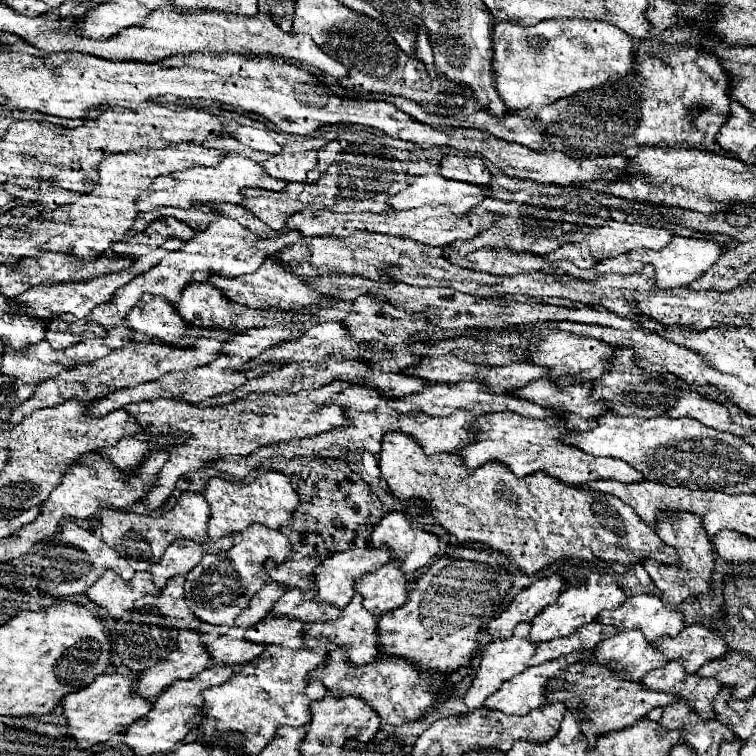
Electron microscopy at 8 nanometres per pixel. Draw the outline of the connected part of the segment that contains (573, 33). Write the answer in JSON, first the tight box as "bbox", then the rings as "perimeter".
{"bbox":[493,20,635,110],"perimeter":[[[545,20],[535,26],[499,22],[493,28],[497,92],[509,110],[553,104],[559,98],[613,84],[635,74],[633,40],[609,22]]]}

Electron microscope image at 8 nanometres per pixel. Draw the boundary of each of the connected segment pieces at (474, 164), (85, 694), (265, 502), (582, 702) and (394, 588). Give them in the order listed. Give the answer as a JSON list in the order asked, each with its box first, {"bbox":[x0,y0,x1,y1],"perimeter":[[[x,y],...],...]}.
[{"bbox":[441,154,491,186],"perimeter":[[[455,154],[443,156],[441,174],[445,178],[473,182],[473,184],[481,184],[481,186],[491,184],[491,174],[489,174],[483,158],[477,158],[477,156],[455,156]]]},{"bbox":[63,674,151,750],"perimeter":[[[101,674],[89,686],[67,694],[63,704],[63,714],[67,718],[67,734],[75,738],[81,750],[91,748],[93,744],[107,742],[111,736],[123,732],[137,718],[143,718],[151,710],[151,700],[137,696],[137,680],[139,674]]]},{"bbox":[203,470,297,542],"perimeter":[[[265,470],[259,472],[259,476],[249,482],[249,484],[241,484],[241,482],[231,482],[225,478],[209,478],[205,492],[203,492],[205,500],[209,502],[211,508],[211,516],[209,516],[209,538],[215,542],[221,536],[233,534],[233,532],[241,532],[247,526],[251,526],[253,522],[259,522],[263,526],[269,528],[281,528],[283,524],[289,524],[289,518],[293,514],[293,510],[297,508],[297,492],[293,490],[289,478],[277,470]]]},{"bbox":[549,660,677,746],"perimeter":[[[587,660],[587,662],[575,662],[557,678],[557,682],[551,682],[549,686],[549,702],[559,700],[563,702],[569,710],[575,710],[579,706],[587,706],[587,718],[581,722],[581,732],[587,736],[589,746],[595,744],[595,738],[599,734],[607,734],[613,730],[621,730],[625,726],[631,726],[637,718],[643,718],[649,710],[655,706],[669,706],[669,702],[677,700],[677,694],[671,692],[651,692],[643,682],[639,680],[627,680],[619,678],[619,672],[599,664],[597,660]]]},{"bbox":[355,560,409,616],"perimeter":[[[389,560],[379,570],[357,580],[355,590],[363,596],[363,606],[375,616],[381,616],[407,602],[409,578],[401,572],[399,560]]]}]

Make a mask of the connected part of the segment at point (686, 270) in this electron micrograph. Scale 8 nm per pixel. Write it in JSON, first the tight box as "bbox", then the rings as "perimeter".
{"bbox":[595,236,725,288],"perimeter":[[[677,236],[665,250],[633,250],[627,254],[619,254],[617,258],[607,258],[595,266],[599,274],[609,274],[609,272],[621,272],[621,274],[633,274],[639,272],[643,266],[651,264],[655,268],[655,278],[659,288],[681,288],[687,286],[689,282],[695,282],[701,278],[707,270],[711,270],[719,256],[725,252],[725,246],[713,240],[697,240],[697,238],[683,238]]]}

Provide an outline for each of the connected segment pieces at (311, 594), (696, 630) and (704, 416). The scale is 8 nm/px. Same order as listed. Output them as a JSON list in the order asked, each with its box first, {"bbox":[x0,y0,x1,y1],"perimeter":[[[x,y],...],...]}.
[{"bbox":[265,558,321,600],"perimeter":[[[319,558],[287,560],[287,562],[281,562],[281,564],[275,562],[275,560],[269,560],[269,562],[265,562],[265,568],[267,568],[267,574],[271,576],[271,580],[281,582],[281,584],[285,584],[289,588],[301,588],[305,592],[305,598],[312,600],[315,598],[317,592],[309,588],[315,586],[313,570],[319,564],[321,564]]]},{"bbox":[657,624,727,672],"perimeter":[[[691,624],[677,636],[657,638],[657,648],[665,650],[669,660],[681,658],[687,672],[697,672],[709,658],[721,656],[723,646],[727,646],[727,642],[721,638],[721,632],[705,624]]]},{"bbox":[667,392,753,436],"perimeter":[[[683,392],[677,404],[667,410],[667,414],[669,416],[691,416],[707,426],[715,426],[715,430],[731,432],[735,436],[747,436],[753,432],[753,428],[743,428],[739,424],[733,424],[729,416],[729,408],[723,402],[711,400],[699,392]]]}]

